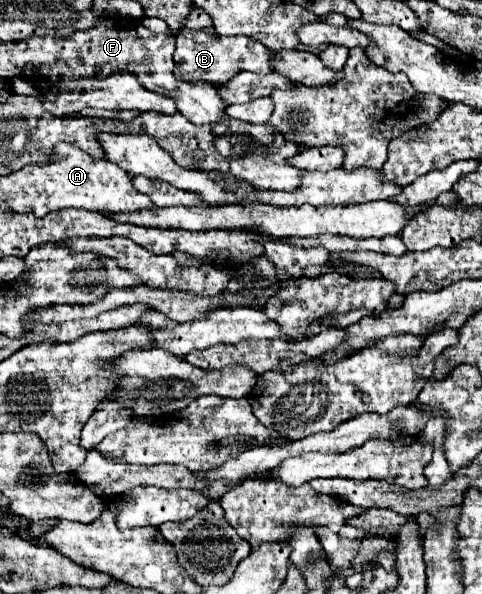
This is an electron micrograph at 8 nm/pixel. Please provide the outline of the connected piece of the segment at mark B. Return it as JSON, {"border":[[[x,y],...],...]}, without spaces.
{"border":[[[182,29],[176,33],[176,51],[174,51],[174,75],[186,81],[202,81],[210,85],[224,85],[236,73],[252,71],[252,73],[272,73],[270,67],[272,51],[268,51],[262,43],[256,43],[248,37],[212,37],[206,31],[190,31]]]}

